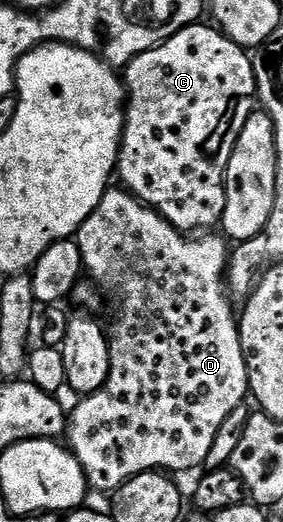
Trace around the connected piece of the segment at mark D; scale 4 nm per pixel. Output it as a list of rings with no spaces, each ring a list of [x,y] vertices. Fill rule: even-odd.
[[[108,188],[101,203],[97,203],[93,215],[89,215],[85,223],[81,223],[73,238],[79,244],[86,276],[98,286],[106,300],[107,297],[111,300],[111,313],[115,316],[115,322],[109,325],[109,379],[105,379],[105,383],[97,391],[80,396],[76,400],[79,402],[76,403],[75,410],[70,410],[65,434],[66,444],[87,473],[88,486],[92,490],[100,489],[101,492],[107,493],[106,495],[114,494],[116,489],[121,488],[130,477],[135,477],[138,473],[170,471],[175,474],[183,473],[186,469],[195,469],[198,465],[202,466],[213,447],[213,439],[217,439],[217,431],[221,431],[221,423],[225,423],[225,418],[233,412],[233,407],[244,404],[249,397],[247,364],[239,338],[237,309],[231,306],[233,298],[227,288],[228,242],[222,236],[219,238],[211,237],[215,235],[188,235],[182,229],[170,225],[158,210],[143,204],[134,194],[127,192],[126,188],[115,188]]]

